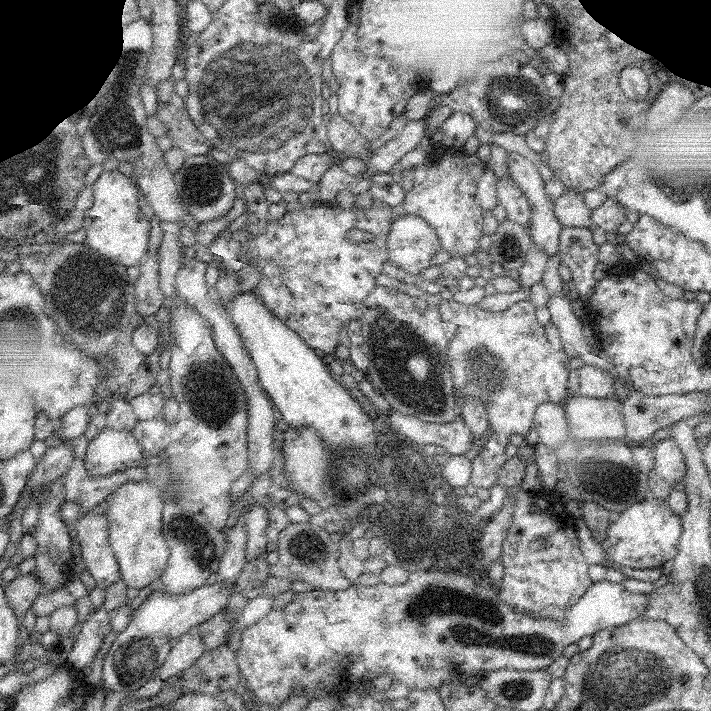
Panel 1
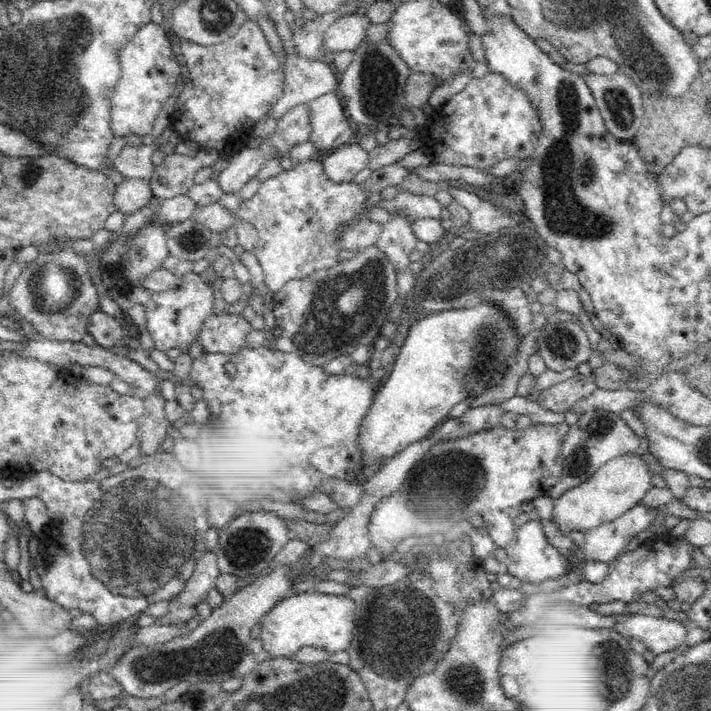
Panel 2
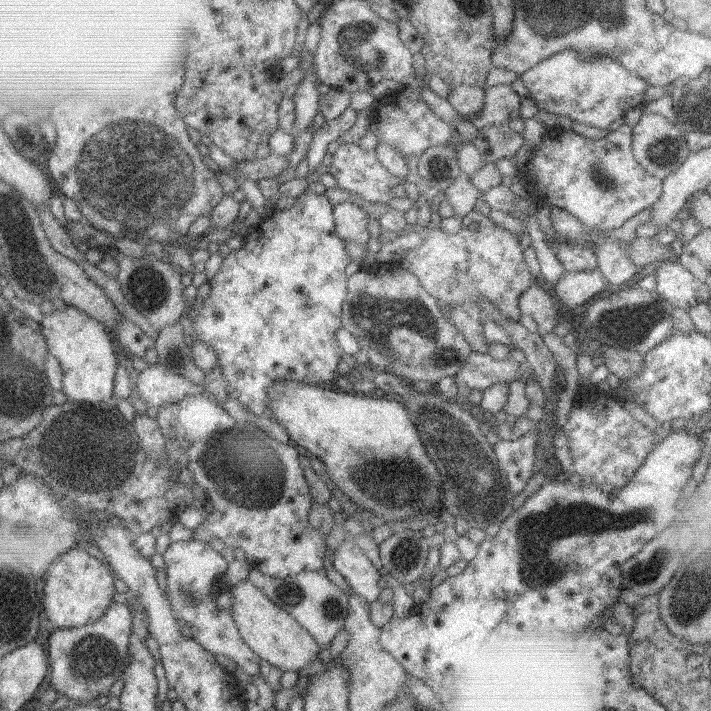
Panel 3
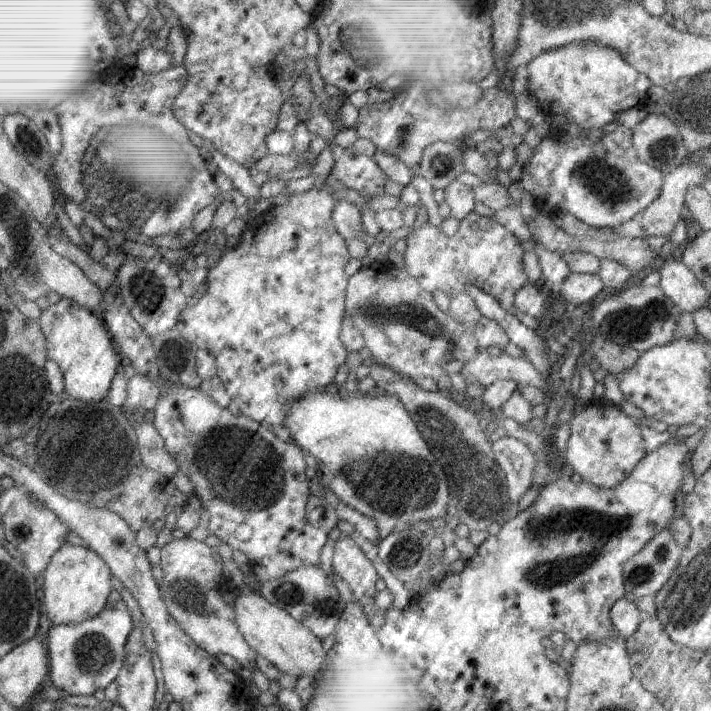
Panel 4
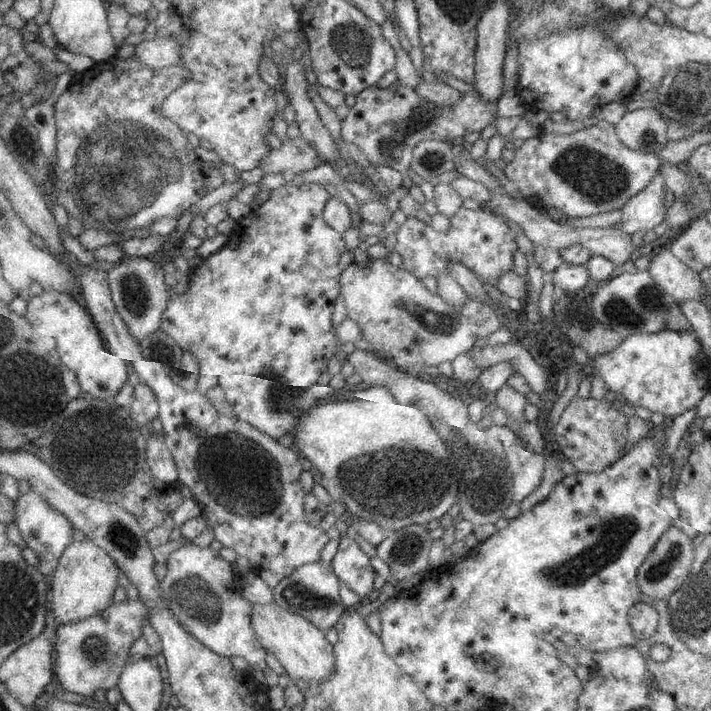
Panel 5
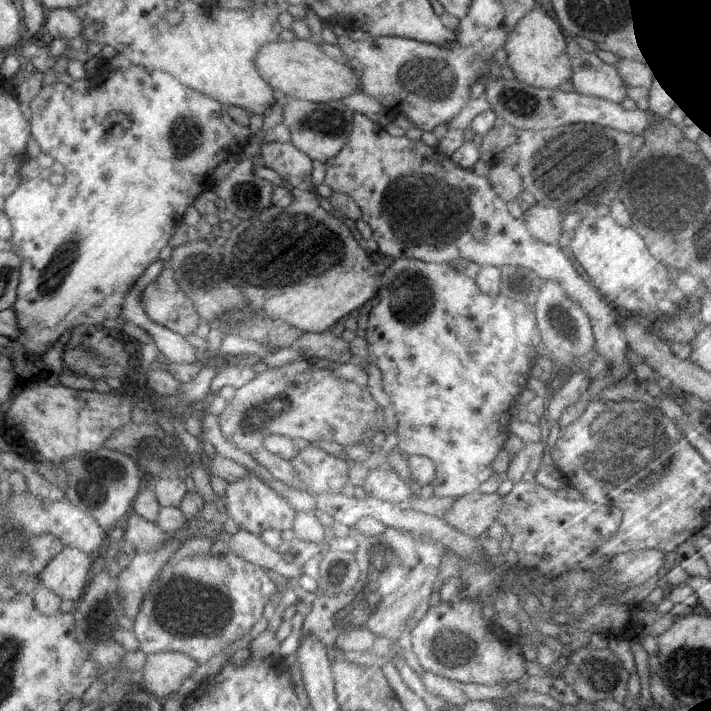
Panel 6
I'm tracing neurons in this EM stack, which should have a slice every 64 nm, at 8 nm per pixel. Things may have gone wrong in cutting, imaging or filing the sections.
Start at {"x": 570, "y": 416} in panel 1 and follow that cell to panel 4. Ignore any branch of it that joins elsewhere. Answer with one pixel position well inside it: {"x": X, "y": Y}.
{"x": 577, "y": 289}

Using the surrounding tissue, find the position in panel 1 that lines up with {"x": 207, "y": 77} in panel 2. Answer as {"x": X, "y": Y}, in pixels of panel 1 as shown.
{"x": 662, "y": 314}

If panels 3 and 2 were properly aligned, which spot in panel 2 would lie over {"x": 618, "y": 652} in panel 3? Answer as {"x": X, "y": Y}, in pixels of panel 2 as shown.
{"x": 696, "y": 154}

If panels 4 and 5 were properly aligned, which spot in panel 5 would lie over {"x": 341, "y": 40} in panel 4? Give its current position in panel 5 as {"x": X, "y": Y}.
{"x": 331, "y": 44}

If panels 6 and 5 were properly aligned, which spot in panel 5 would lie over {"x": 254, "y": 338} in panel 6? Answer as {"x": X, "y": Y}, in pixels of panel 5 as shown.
{"x": 441, "y": 398}

